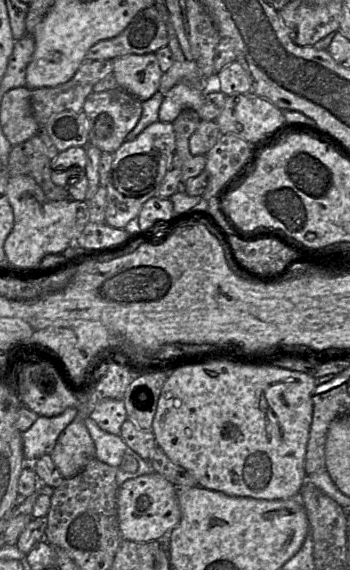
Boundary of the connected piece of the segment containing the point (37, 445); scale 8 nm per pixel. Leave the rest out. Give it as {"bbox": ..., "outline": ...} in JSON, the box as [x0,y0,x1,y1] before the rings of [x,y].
{"bbox":[22,407,77,464],"outline":[[[70,407],[57,416],[38,415],[38,419],[33,425],[22,433],[23,454],[26,464],[52,452],[58,437],[74,420],[77,411],[77,408]]]}

